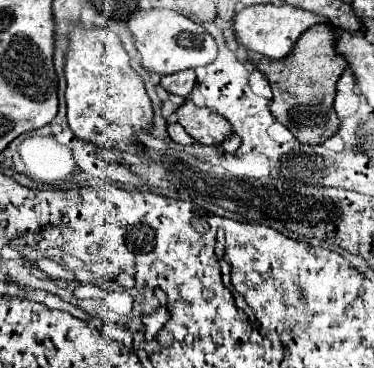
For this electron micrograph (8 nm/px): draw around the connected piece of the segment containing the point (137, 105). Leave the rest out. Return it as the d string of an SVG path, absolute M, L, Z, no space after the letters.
M73 28L65 64L67 78L67 122L71 132L97 146L115 146L117 150L143 156L137 134L153 126L153 106L145 92L141 76L131 68L121 40L107 28Z

